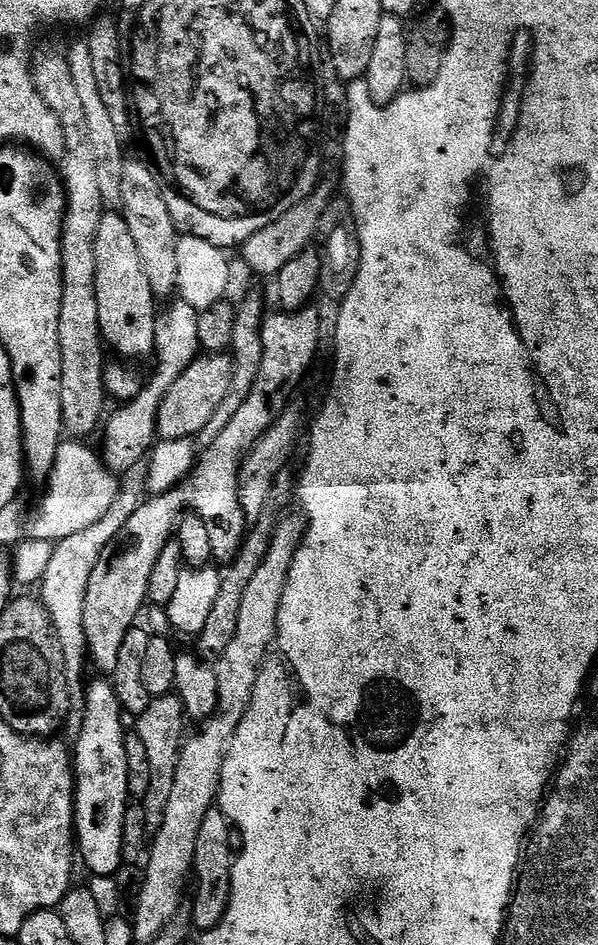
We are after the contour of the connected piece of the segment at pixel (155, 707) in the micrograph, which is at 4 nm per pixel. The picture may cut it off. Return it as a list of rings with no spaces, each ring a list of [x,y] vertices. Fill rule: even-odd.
[[[176,694],[155,697],[152,705],[135,721],[134,730],[146,745],[146,754],[150,757],[150,790],[142,801],[142,806],[148,812],[148,820],[153,829],[158,830],[164,825],[166,804],[170,802],[170,794],[174,790],[174,778],[180,761],[180,750],[184,746],[186,731],[185,706]]]

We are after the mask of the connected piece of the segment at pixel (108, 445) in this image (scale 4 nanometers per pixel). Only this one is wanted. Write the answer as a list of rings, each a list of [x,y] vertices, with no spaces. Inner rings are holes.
[[[175,301],[172,310],[165,315],[159,315],[155,324],[154,360],[158,364],[154,370],[152,380],[143,385],[142,391],[135,399],[123,403],[112,418],[107,419],[104,426],[104,452],[102,459],[106,467],[115,474],[128,473],[133,466],[145,459],[145,456],[153,449],[158,433],[157,416],[160,413],[162,402],[168,395],[172,386],[178,382],[178,378],[199,359],[202,347],[197,336],[199,324],[199,311],[188,303]]]

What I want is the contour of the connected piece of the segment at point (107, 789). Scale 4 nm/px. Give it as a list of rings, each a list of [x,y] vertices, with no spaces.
[[[107,679],[87,685],[85,722],[78,728],[80,737],[74,744],[76,773],[76,827],[78,856],[91,875],[115,877],[124,863],[124,827],[130,807],[128,795],[128,759],[126,727],[116,689]]]

